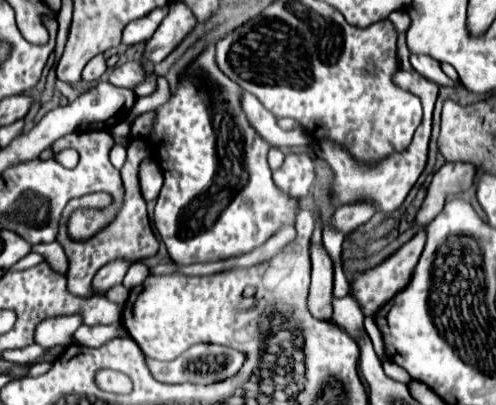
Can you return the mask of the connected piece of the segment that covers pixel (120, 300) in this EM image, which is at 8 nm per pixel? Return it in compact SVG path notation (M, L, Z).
M117 284L117 286L113 286L113 288L109 288L109 290L107 290L107 300L115 302L115 304L119 304L119 306L123 306L123 304L125 304L127 296L129 296L129 292L127 292L127 288L125 288L125 286L121 286L121 284Z

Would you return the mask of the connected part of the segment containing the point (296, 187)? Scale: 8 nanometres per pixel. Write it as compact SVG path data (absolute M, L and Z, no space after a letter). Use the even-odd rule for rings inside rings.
M289 154L283 162L283 168L273 174L275 184L295 198L307 196L315 179L315 163L308 154Z

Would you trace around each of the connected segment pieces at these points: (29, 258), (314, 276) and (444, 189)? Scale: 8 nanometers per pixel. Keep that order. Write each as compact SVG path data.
M30 252L23 260L19 260L19 264L15 264L11 270L25 270L25 268L29 268L29 266L35 266L35 264L43 262L43 260L45 260L43 256L35 252Z
M311 246L311 292L309 310L319 320L329 320L333 298L333 264L323 246Z
M447 162L441 170L437 170L429 184L427 198L423 200L423 206L417 212L415 226L429 224L443 210L443 202L447 196L467 190L473 182L473 174L475 166L467 162Z

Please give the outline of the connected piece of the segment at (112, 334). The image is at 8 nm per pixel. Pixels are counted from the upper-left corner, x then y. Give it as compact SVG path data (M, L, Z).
M119 322L111 324L111 326L95 326L95 328L87 328L87 326L79 326L79 330L75 332L75 342L81 346L89 346L89 348L99 348L105 342L119 338Z

